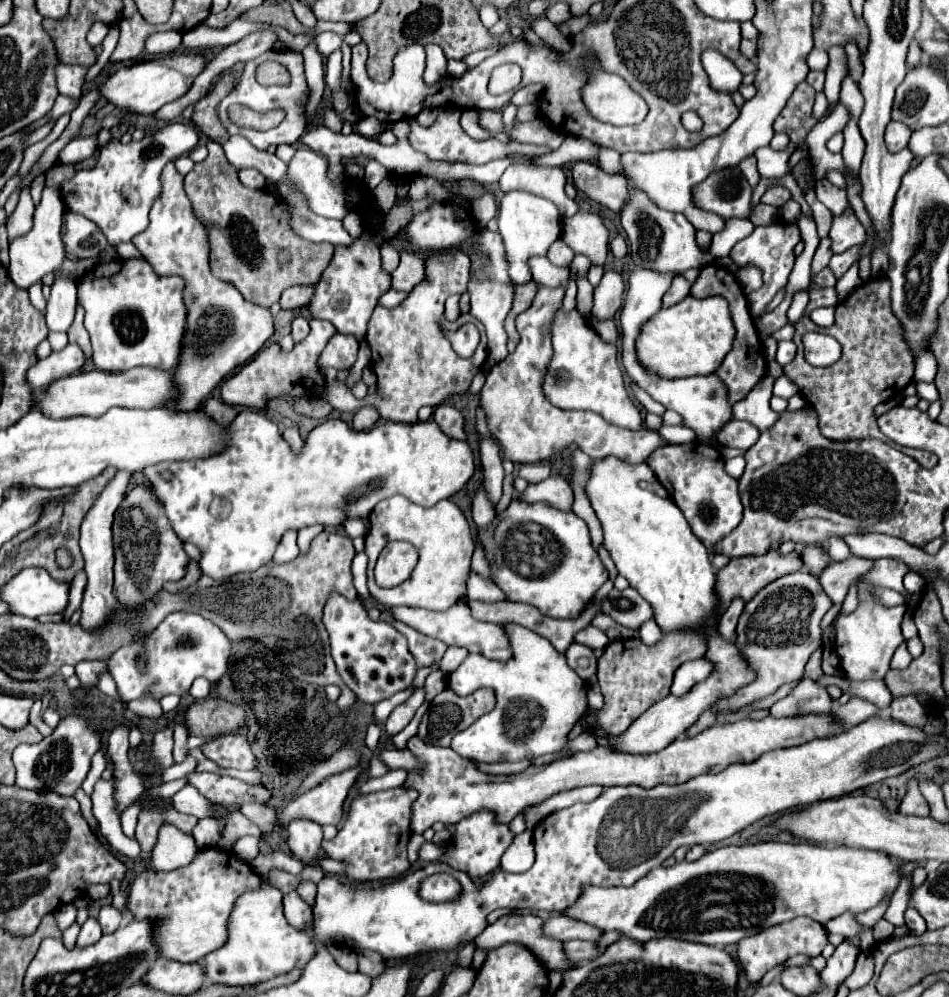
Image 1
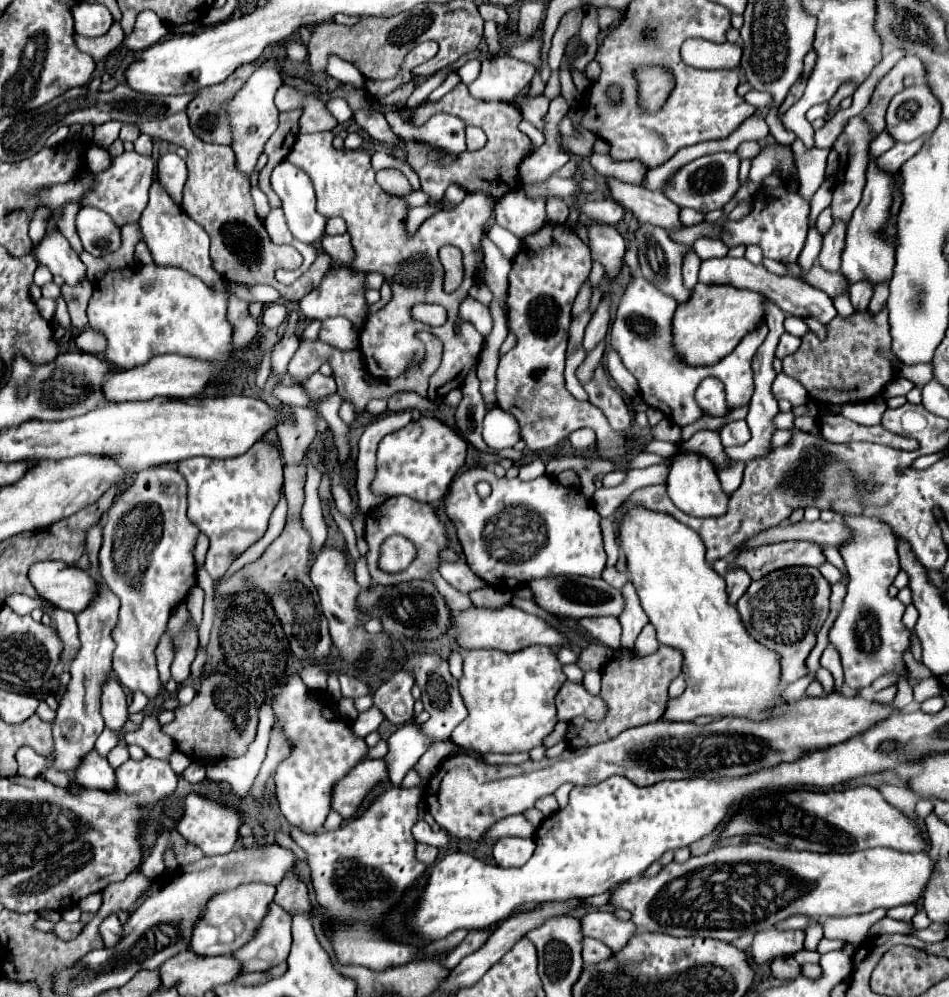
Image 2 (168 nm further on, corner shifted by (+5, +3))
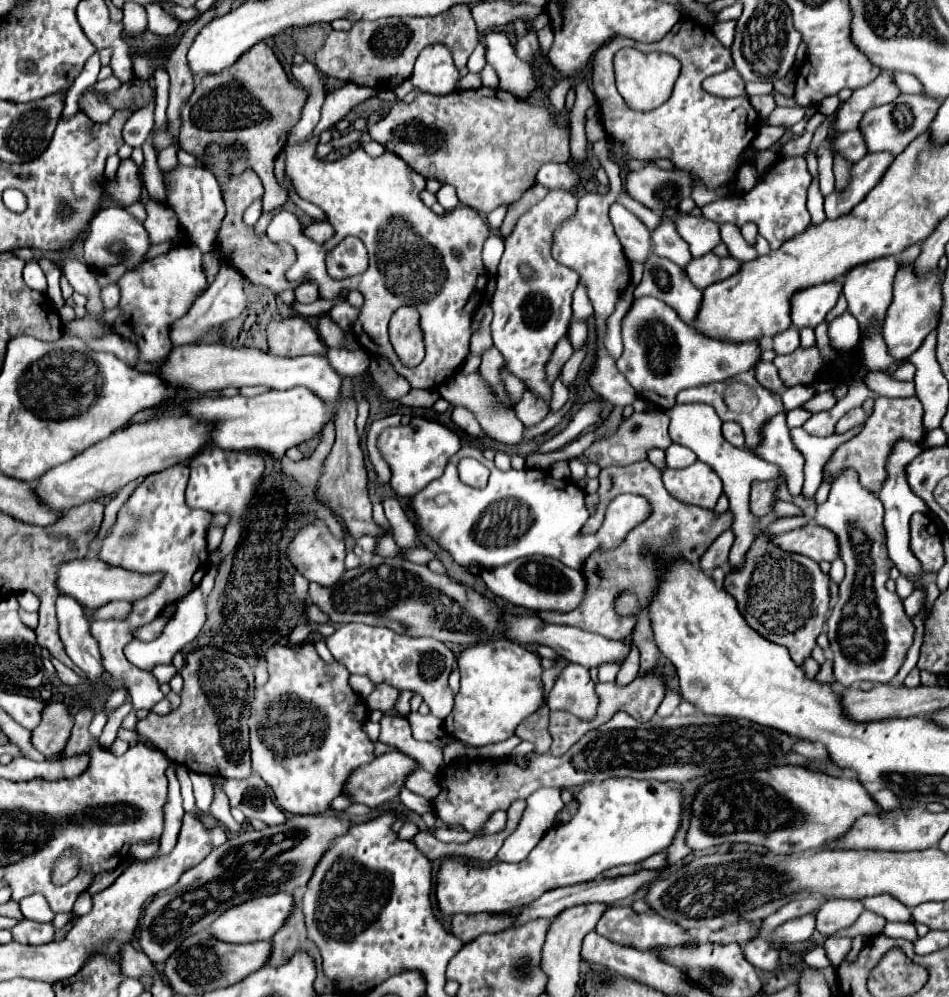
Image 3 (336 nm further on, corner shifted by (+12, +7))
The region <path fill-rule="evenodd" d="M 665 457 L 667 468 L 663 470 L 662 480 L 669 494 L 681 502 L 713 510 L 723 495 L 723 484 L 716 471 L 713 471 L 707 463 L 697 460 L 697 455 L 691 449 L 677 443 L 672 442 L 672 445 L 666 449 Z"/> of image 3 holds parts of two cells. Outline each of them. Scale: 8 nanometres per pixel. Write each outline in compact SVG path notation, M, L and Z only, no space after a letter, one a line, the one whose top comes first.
M673 442L672 445L666 449L665 457L667 468L669 469L689 467L697 460L697 455L695 455L691 449Z
M696 460L693 465L681 469L665 468L663 470L662 480L670 495L673 495L681 502L704 509L713 510L718 499L723 495L723 484L721 483L720 477L718 477L716 471L712 470L712 467L709 467L707 463L701 462L700 460Z

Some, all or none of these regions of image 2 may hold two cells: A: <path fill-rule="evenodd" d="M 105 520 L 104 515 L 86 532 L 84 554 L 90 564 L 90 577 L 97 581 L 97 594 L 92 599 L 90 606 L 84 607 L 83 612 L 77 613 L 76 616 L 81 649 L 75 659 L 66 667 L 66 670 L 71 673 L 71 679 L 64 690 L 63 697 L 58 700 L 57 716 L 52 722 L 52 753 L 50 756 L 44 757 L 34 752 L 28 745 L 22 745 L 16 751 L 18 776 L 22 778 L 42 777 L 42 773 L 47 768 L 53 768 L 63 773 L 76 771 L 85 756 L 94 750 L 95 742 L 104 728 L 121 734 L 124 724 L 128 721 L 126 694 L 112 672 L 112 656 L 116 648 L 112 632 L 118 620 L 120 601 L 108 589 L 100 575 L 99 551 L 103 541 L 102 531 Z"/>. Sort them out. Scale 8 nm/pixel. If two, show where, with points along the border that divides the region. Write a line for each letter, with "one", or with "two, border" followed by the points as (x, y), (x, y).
A: two, border (113, 675), (102, 687), (100, 696), (100, 714), (106, 727)

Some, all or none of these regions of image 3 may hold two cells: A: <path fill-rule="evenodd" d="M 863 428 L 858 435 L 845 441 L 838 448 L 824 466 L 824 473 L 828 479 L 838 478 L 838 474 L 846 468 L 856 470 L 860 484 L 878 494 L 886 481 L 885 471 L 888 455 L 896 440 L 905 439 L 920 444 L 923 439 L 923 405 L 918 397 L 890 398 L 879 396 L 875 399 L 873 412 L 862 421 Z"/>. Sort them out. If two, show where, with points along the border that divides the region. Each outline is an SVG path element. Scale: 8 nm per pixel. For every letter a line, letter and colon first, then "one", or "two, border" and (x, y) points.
A: one

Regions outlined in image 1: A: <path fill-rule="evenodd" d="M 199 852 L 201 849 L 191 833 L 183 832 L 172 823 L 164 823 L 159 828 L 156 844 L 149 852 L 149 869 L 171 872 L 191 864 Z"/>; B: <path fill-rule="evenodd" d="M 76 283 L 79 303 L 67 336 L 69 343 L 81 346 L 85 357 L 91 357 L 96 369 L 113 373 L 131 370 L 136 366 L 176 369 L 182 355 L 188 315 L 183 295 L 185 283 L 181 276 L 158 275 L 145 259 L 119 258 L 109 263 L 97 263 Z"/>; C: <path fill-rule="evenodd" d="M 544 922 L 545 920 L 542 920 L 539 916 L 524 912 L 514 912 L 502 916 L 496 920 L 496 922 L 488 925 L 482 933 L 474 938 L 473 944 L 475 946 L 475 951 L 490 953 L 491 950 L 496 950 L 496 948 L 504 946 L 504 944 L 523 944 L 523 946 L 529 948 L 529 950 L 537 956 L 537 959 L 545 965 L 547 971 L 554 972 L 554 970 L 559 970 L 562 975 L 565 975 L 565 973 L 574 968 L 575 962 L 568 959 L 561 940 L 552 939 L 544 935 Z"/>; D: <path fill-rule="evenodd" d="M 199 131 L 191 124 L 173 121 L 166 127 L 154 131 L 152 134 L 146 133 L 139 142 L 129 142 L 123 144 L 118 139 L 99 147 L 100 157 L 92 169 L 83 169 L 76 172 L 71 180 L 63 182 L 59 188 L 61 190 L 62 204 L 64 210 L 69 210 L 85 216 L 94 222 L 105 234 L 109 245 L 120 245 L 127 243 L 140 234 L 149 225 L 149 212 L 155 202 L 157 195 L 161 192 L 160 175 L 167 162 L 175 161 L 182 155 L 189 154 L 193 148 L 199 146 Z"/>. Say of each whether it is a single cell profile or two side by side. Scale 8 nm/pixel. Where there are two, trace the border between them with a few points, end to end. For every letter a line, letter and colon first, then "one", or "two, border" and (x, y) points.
A: one
B: two, border (80, 302), (84, 311), (82, 323), (90, 338), (91, 357)
C: one
D: one

